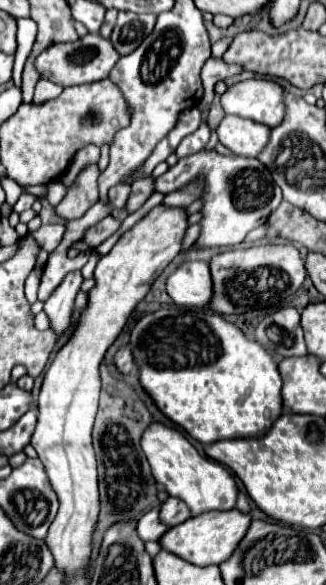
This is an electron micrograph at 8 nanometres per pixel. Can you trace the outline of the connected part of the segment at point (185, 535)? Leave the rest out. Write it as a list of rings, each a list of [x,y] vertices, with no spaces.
[[[238,509],[206,511],[198,517],[190,517],[184,523],[172,527],[168,533],[164,533],[164,537],[160,539],[160,545],[166,551],[186,559],[192,565],[202,565],[202,567],[220,565],[224,563],[224,559],[228,559],[228,555],[232,555],[232,551],[236,551],[236,547],[240,545],[240,539],[244,539],[248,531],[248,523],[252,523],[252,517]]]

